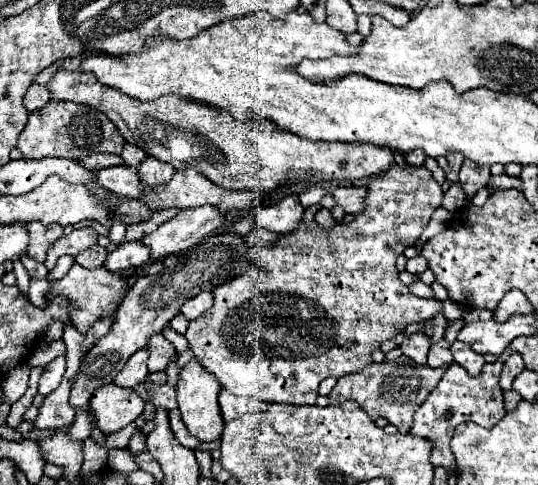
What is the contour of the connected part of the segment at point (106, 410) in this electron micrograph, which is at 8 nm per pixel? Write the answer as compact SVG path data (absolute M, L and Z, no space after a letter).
M115 383L99 387L91 397L91 411L105 435L133 423L143 413L143 407L143 399L133 389L123 389Z

